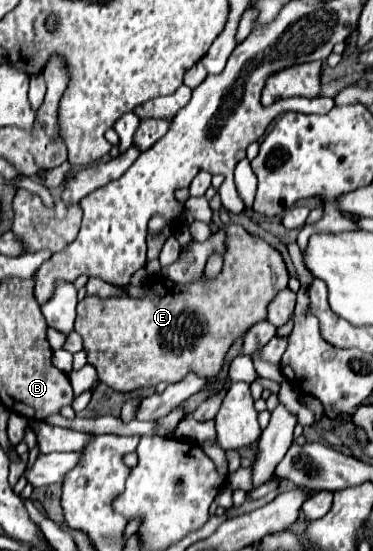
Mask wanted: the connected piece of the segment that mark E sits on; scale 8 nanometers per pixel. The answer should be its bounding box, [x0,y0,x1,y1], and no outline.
[75,224,289,392]

